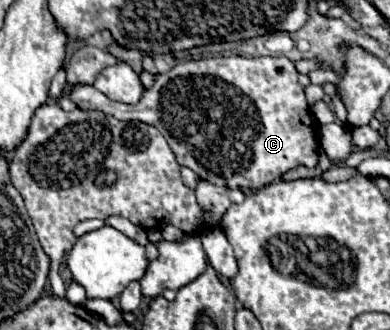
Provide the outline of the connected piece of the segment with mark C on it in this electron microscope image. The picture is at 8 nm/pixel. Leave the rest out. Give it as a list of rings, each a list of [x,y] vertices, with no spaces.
[[[220,56],[206,60],[190,60],[176,64],[170,72],[158,74],[154,84],[144,90],[138,104],[122,104],[108,100],[94,86],[74,86],[70,98],[82,110],[100,110],[114,116],[116,120],[138,120],[152,124],[162,132],[178,164],[188,166],[208,182],[224,184],[228,188],[240,188],[256,192],[266,184],[280,180],[280,176],[292,168],[318,166],[318,124],[310,112],[304,88],[298,82],[298,70],[286,56],[266,58],[242,58],[242,56]]]

